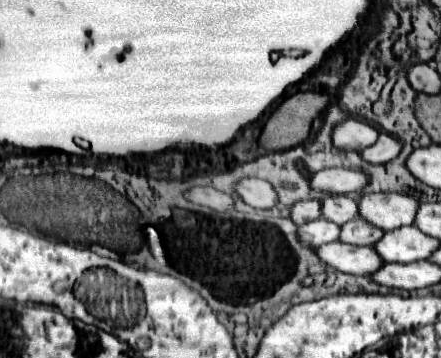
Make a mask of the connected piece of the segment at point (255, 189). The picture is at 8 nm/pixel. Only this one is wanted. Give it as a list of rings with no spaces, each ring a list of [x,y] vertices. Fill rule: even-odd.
[[[253,177],[239,179],[235,183],[235,191],[249,207],[255,209],[271,209],[277,203],[275,189],[271,187],[271,183],[263,179],[253,179]]]

